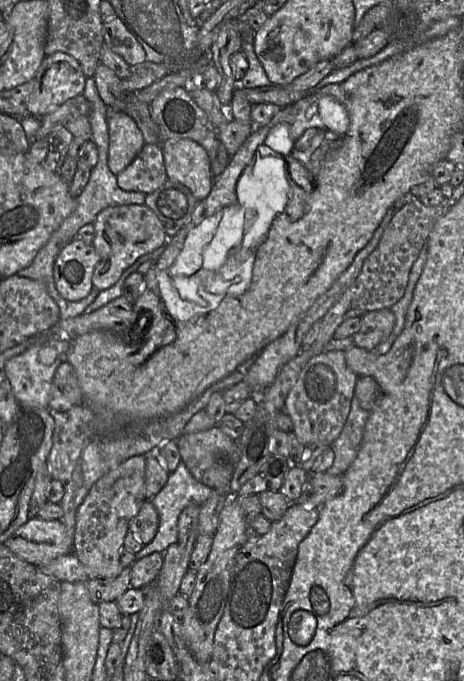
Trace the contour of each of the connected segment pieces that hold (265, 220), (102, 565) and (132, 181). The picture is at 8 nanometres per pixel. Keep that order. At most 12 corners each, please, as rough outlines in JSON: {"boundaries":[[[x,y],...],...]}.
{"boundaries":[[[284,156],[255,157],[236,184],[255,221],[242,246],[258,246],[288,201]],[[146,456],[104,474],[78,507],[73,553],[89,580],[119,552],[146,501]],[[145,144],[117,175],[146,195],[167,180],[161,144]]]}

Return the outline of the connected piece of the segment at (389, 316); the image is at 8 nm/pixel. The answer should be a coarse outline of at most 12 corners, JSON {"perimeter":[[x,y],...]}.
{"perimeter":[[369,311],[352,336],[355,346],[373,350],[390,335],[395,314]]}

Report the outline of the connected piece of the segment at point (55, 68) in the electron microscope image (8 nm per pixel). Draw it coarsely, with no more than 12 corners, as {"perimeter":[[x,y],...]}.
{"perimeter":[[46,56],[32,81],[27,115],[41,118],[82,95],[80,63]]}

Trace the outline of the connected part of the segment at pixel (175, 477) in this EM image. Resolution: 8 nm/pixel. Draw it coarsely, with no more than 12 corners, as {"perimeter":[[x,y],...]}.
{"perimeter":[[185,463],[169,473],[149,499],[158,512],[153,540],[136,560],[163,554],[178,540],[178,519],[202,506],[213,490],[196,480]]}

